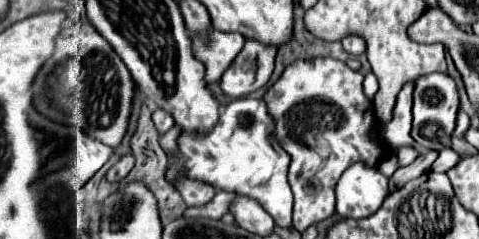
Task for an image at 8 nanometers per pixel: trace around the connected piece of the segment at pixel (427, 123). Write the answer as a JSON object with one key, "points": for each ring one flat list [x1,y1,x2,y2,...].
{"points":[[431,73,423,75,415,81,415,101,413,101,413,129,411,133,431,133,431,149,441,151,443,147,451,147,451,135,455,129,459,111,459,91,447,73]]}

